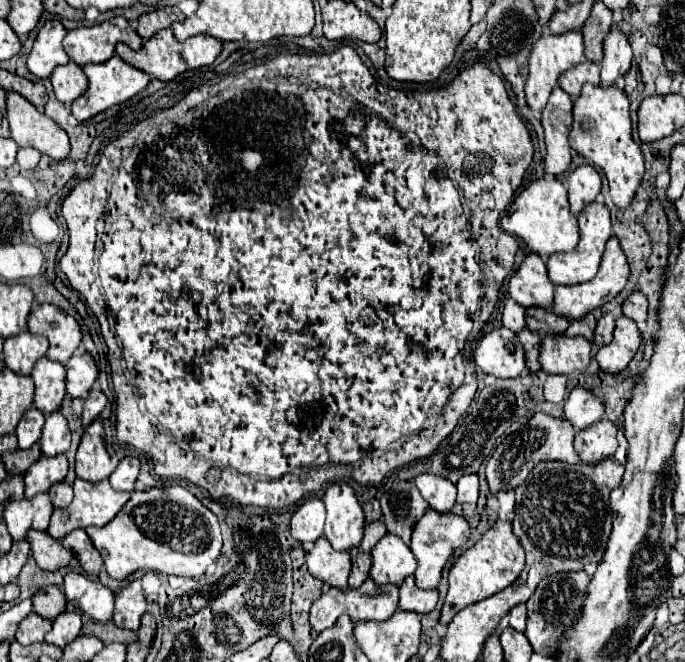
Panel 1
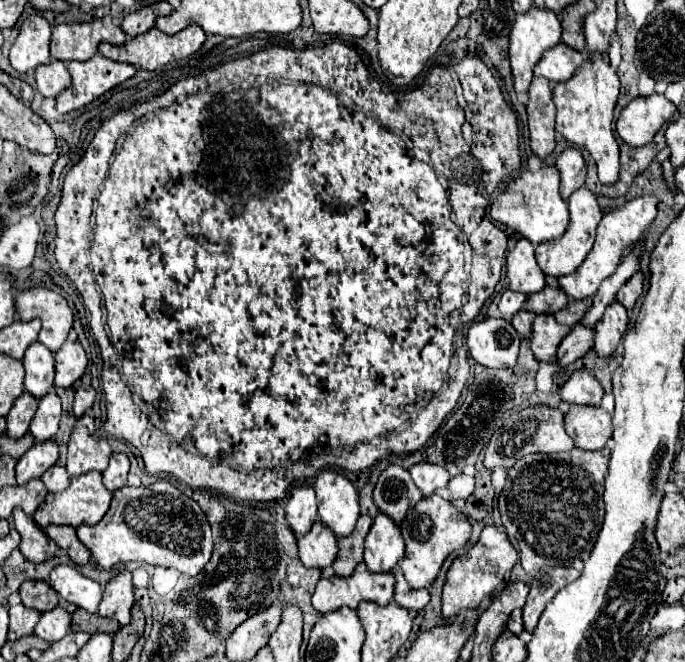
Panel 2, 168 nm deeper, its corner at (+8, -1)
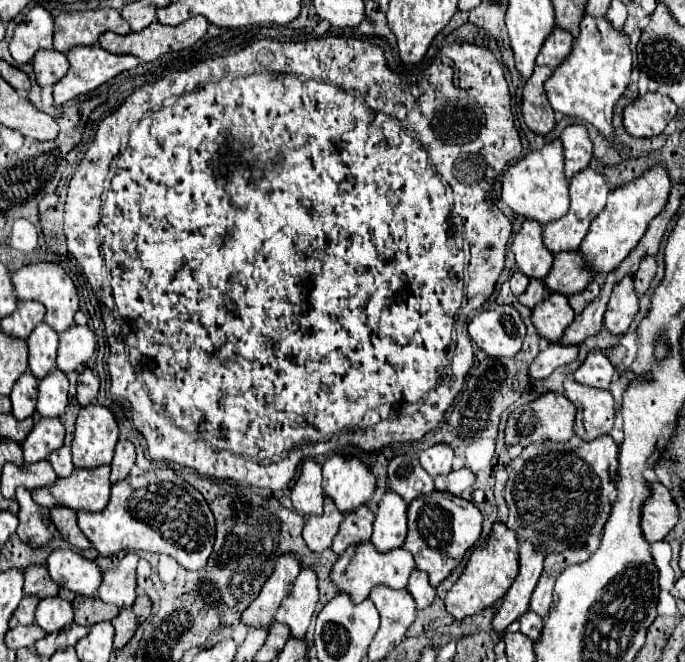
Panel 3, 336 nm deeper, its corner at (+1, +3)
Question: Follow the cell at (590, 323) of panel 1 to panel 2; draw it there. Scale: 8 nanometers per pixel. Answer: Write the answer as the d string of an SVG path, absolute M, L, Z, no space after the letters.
M591 298L587 300L579 300L579 302L569 302L569 306L565 310L559 310L555 314L555 320L559 320L559 324L563 326L575 326L579 320L583 320L583 316L587 314L587 310L591 308Z

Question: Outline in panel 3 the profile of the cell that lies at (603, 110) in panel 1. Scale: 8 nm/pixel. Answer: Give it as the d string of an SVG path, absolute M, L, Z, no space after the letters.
M584 14L580 20L580 34L572 44L572 52L544 84L550 106L564 116L594 124L602 136L614 140L612 112L630 82L632 70L632 52L628 44L628 34L616 30L606 16Z

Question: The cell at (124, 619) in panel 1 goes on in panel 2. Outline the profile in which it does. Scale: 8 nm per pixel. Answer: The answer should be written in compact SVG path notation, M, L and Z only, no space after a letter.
M121 570L103 590L103 600L99 604L99 614L105 618L115 618L121 626L129 624L131 606L135 604L133 598L133 582L131 572Z

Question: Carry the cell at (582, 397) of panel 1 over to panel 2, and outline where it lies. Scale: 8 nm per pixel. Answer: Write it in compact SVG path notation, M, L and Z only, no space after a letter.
M575 370L571 378L561 386L559 394L561 394L561 400L571 406L575 404L599 406L603 398L603 388L591 370Z

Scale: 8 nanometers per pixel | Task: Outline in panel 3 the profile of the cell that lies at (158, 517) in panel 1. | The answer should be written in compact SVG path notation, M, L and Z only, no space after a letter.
M156 468L112 484L112 496L102 512L78 512L78 526L102 554L146 550L172 556L186 570L200 570L214 546L214 516L204 496L172 468Z

